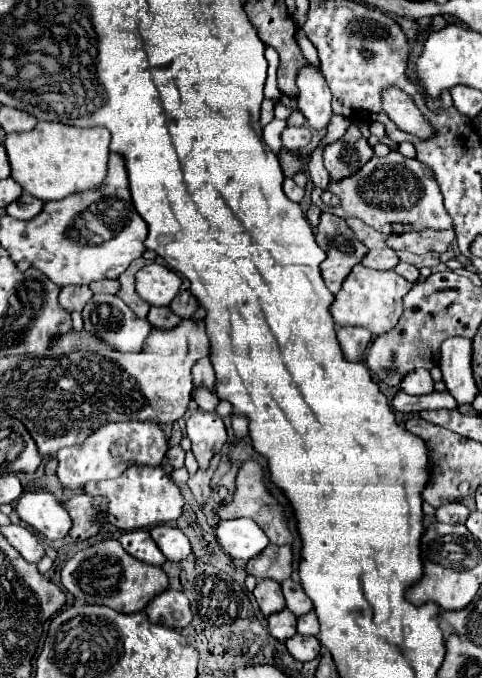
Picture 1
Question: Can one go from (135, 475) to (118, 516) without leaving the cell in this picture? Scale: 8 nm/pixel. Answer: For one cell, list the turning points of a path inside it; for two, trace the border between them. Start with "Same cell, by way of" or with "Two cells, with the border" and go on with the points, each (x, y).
Same cell, by way of (132, 496)

